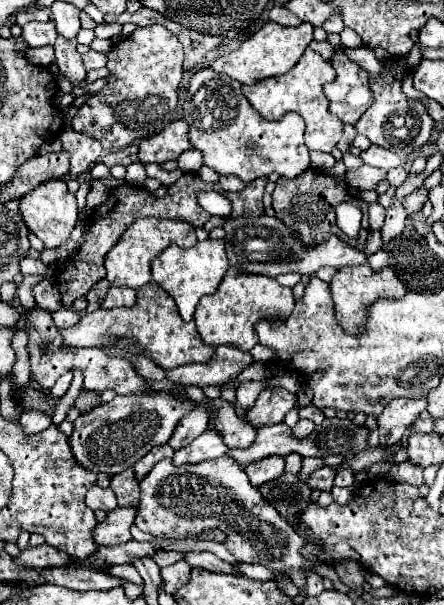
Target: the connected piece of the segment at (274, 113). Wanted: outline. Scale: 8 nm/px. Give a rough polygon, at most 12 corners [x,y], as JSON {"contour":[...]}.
{"contour":[[307,48],[287,74],[243,84],[267,120],[297,112],[309,150],[331,152],[343,122],[323,84],[331,62]]}

